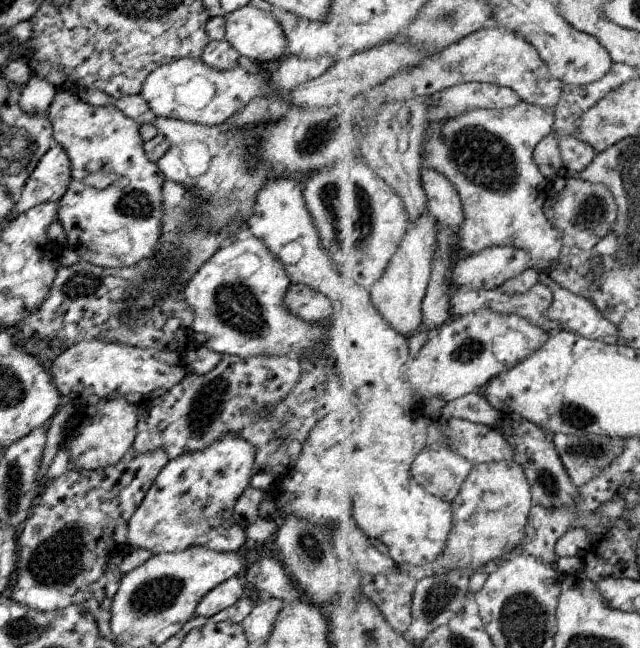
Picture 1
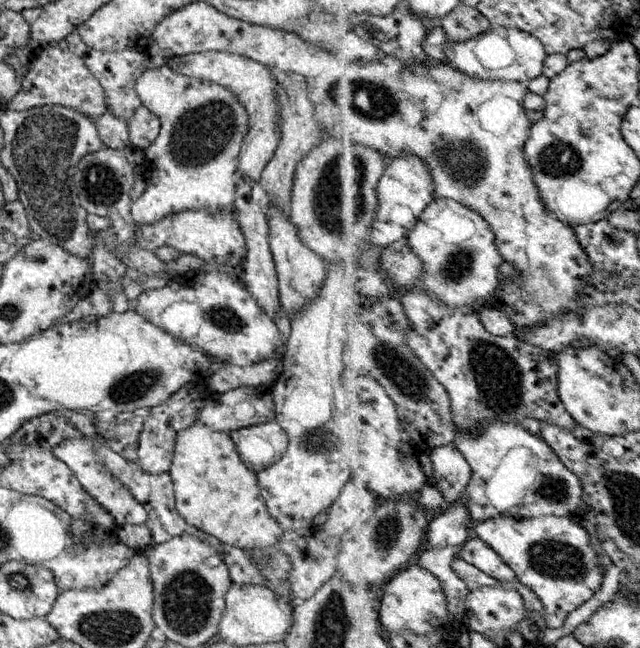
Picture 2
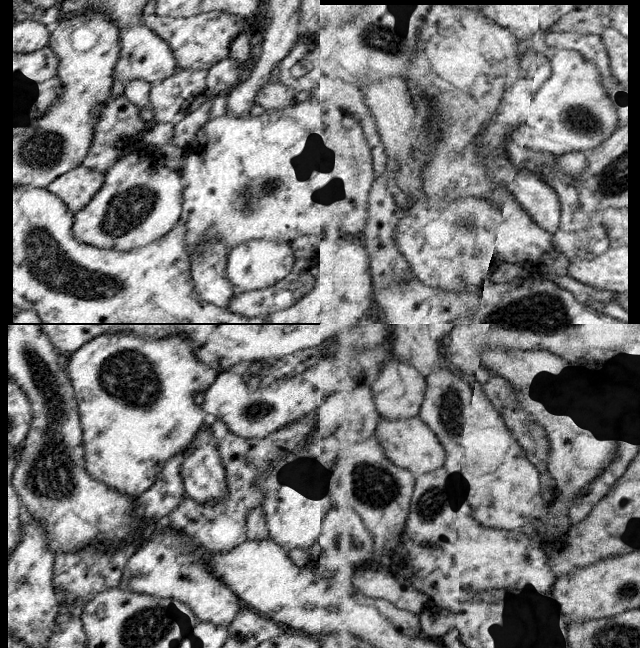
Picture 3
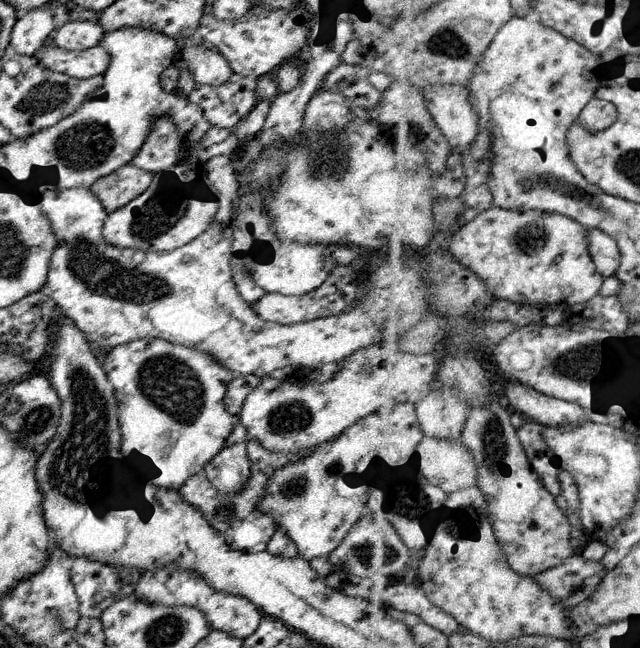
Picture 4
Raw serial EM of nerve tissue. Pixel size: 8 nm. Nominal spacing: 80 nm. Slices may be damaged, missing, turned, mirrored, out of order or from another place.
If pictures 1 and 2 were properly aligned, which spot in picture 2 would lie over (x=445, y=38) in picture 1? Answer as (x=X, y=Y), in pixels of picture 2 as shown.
(x=242, y=7)

